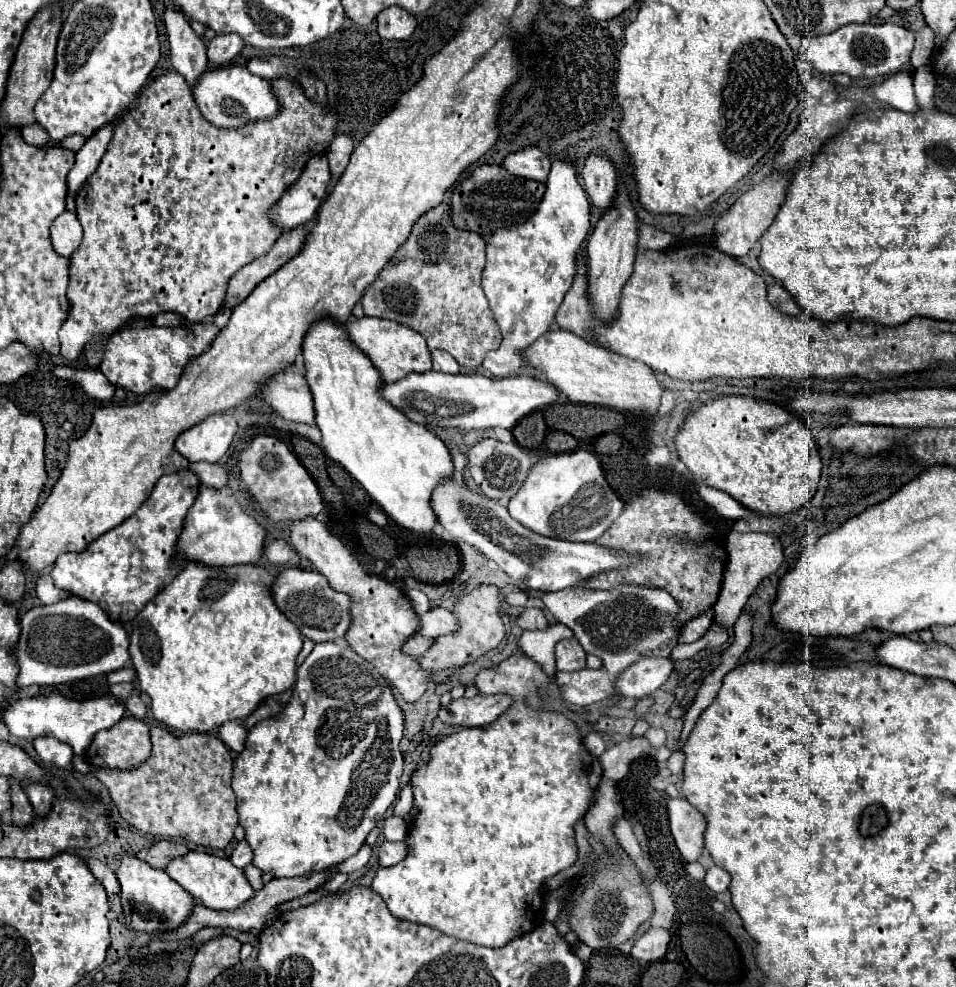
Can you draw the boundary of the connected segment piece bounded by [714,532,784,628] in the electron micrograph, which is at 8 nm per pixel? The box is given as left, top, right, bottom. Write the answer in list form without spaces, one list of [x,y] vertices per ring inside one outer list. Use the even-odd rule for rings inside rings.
[[[755,532],[755,533],[730,533],[726,539],[726,550],[728,550],[728,564],[724,570],[724,582],[722,590],[716,602],[714,620],[722,626],[730,628],[734,626],[738,614],[742,612],[744,604],[748,602],[750,594],[756,590],[756,586],[770,574],[774,574],[780,564],[784,562],[782,542],[776,532]],[[740,540],[740,542],[738,542]]]

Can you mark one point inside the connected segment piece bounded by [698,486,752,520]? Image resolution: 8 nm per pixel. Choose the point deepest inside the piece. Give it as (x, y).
(727, 507)

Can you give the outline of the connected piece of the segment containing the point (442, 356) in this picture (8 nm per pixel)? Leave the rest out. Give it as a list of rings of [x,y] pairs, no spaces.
[[[434,350],[432,352],[432,362],[434,362],[434,370],[438,370],[438,372],[448,372],[448,374],[458,374],[460,372],[460,364],[444,350]]]

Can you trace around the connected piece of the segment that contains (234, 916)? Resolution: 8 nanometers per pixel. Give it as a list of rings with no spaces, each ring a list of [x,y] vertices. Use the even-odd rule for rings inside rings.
[[[316,872],[316,874],[306,874],[306,876],[296,876],[296,878],[272,878],[262,890],[258,890],[248,902],[244,902],[240,908],[236,910],[210,910],[206,908],[204,904],[196,904],[190,918],[184,922],[184,926],[180,926],[178,930],[172,930],[172,932],[166,932],[164,938],[168,940],[186,940],[190,936],[194,936],[200,928],[204,926],[220,926],[220,928],[236,928],[236,930],[264,930],[272,924],[274,920],[274,908],[286,900],[292,900],[292,898],[298,898],[298,896],[304,896],[312,890],[316,890],[322,882],[326,882],[326,872]]]

